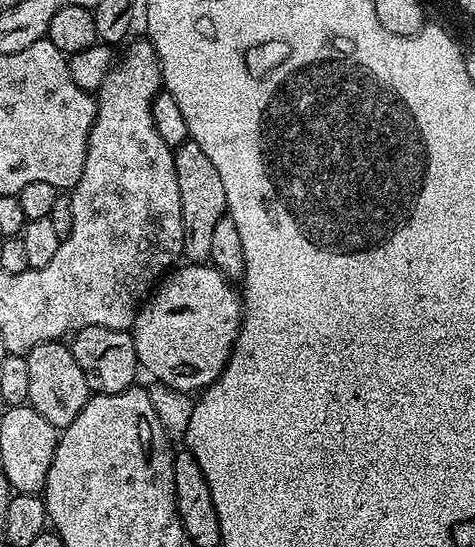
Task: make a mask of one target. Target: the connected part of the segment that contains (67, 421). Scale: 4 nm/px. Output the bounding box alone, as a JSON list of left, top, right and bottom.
[25,340,92,431]

